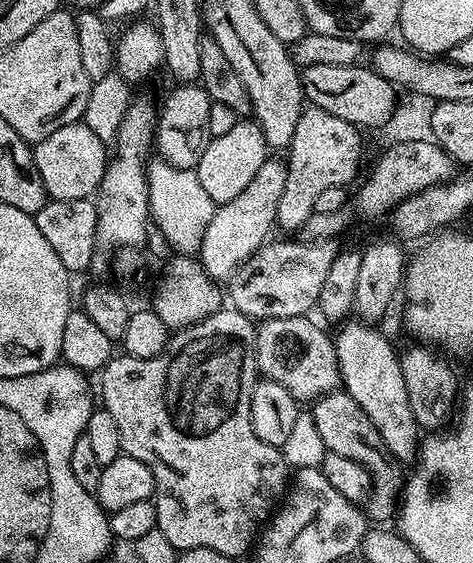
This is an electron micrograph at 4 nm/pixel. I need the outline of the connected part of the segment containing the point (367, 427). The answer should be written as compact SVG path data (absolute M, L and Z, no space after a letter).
M344 390L330 392L329 395L321 397L311 408L315 418L315 426L319 426L319 434L323 437L326 449L335 454L343 454L343 458L349 458L362 468L369 476L371 487L363 500L363 512L370 521L389 520L398 515L399 501L403 496L402 469L398 461L394 460L381 445L379 430L363 414L359 402L351 398Z

